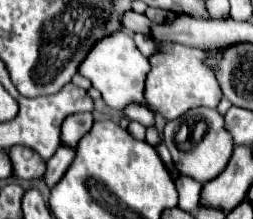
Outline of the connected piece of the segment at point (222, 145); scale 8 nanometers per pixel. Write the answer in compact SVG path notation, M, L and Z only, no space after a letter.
M201 107L185 117L169 121L163 131L163 141L173 155L177 171L181 175L193 177L199 183L207 183L215 179L227 167L233 153L233 137L227 133L223 115L219 115L217 109Z

